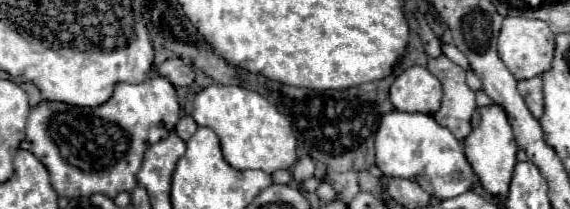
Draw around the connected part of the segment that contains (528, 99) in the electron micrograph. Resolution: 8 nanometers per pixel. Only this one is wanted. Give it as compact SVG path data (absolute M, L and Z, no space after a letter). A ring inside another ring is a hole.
M535 77L535 79L523 79L517 83L517 89L519 93L523 95L529 111L533 113L535 119L539 119L543 115L543 93L541 93L541 87L543 87L543 81L541 77Z

